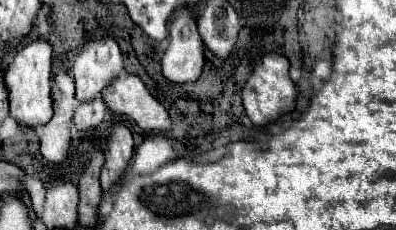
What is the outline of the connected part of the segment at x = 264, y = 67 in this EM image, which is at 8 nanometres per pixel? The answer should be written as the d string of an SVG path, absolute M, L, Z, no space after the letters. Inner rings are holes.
M268 53L262 57L262 61L254 67L254 73L246 81L246 87L242 91L242 103L246 109L246 115L256 127L264 127L272 121L276 121L280 115L290 113L296 107L296 85L288 77L288 59L276 53Z

